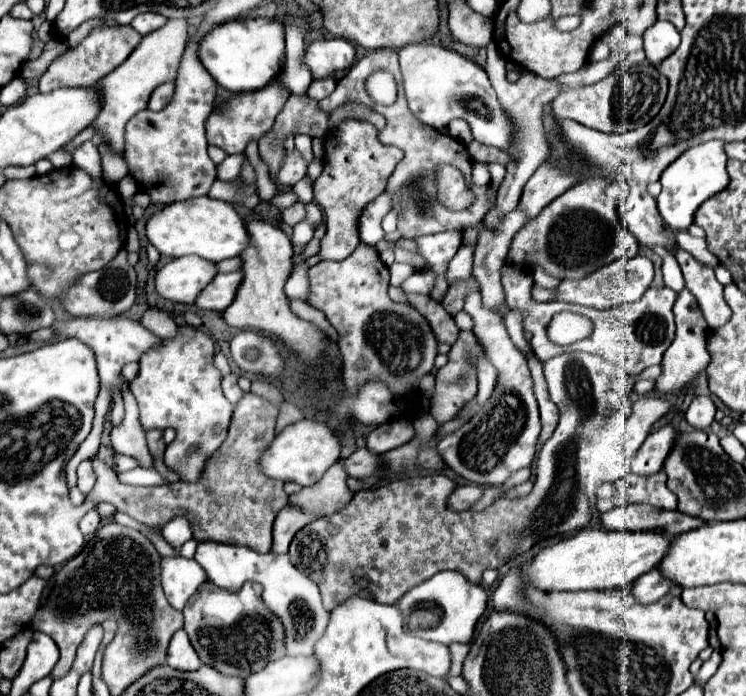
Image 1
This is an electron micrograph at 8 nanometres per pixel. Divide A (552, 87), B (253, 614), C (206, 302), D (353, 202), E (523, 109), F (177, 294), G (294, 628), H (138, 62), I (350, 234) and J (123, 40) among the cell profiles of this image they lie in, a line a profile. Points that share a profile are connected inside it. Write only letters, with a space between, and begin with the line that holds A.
A E
B
C
D I
F
G
H
J

